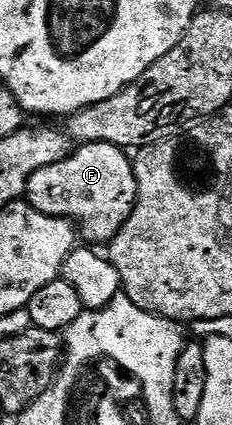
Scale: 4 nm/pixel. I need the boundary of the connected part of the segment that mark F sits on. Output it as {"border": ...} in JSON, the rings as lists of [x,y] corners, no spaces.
{"border":[[[84,144],[75,147],[64,162],[44,166],[28,178],[24,199],[40,214],[74,221],[91,245],[102,246],[113,240],[132,214],[138,197],[131,157],[111,144]]]}

